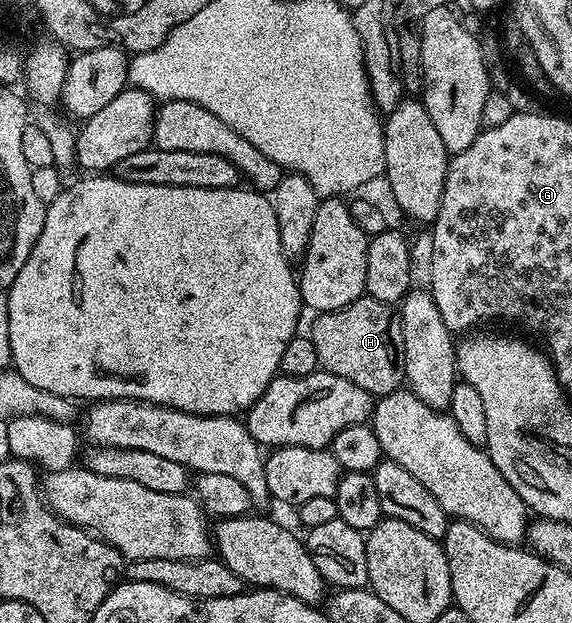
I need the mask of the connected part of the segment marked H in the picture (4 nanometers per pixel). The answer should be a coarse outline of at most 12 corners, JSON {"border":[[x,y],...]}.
{"border":[[364,295],[320,313],[318,365],[374,398],[406,383],[402,321]]}

